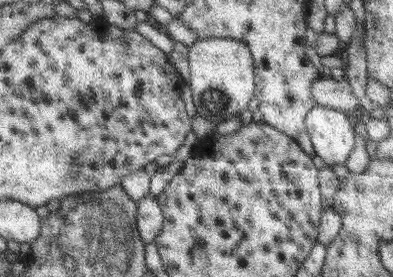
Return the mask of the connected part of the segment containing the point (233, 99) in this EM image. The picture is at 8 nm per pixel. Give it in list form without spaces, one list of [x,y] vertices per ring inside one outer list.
[[[226,38],[197,39],[188,46],[187,62],[189,62],[192,99],[196,106],[195,114],[217,124],[240,116],[248,108],[251,96],[257,93],[255,84],[257,74],[253,74],[253,54],[249,45],[243,41]]]

